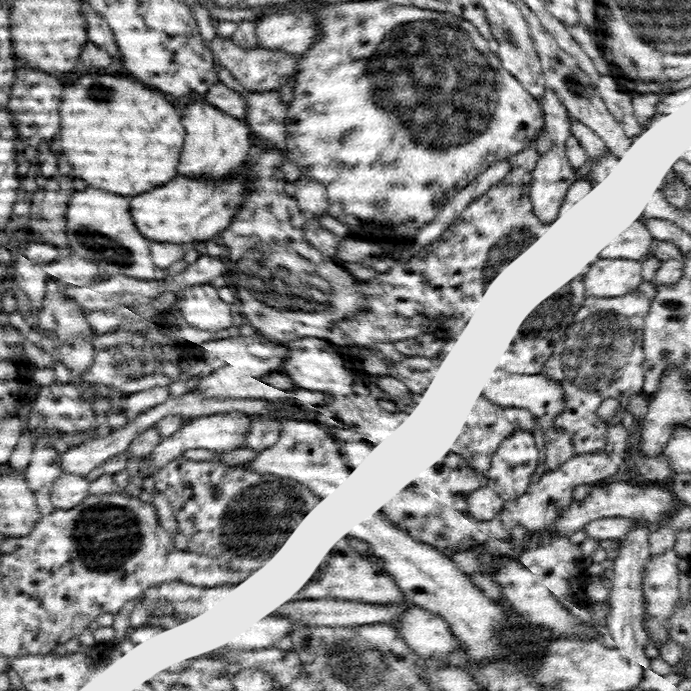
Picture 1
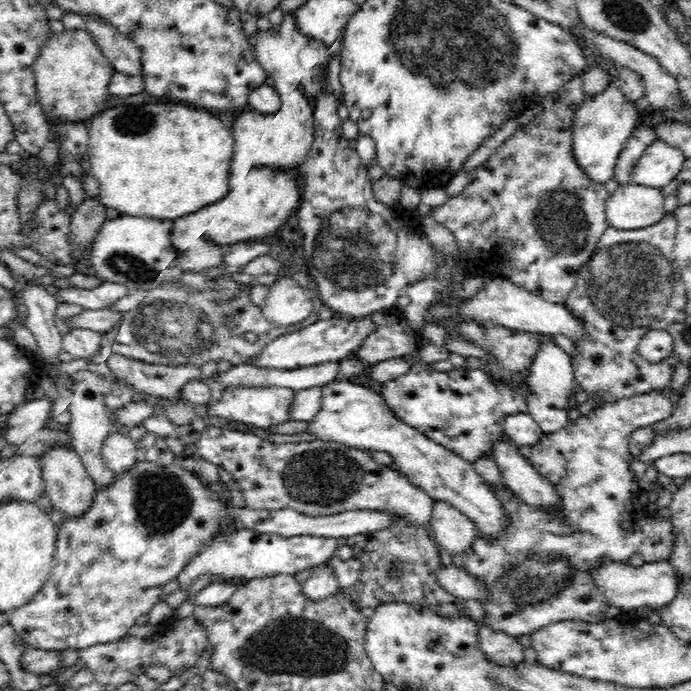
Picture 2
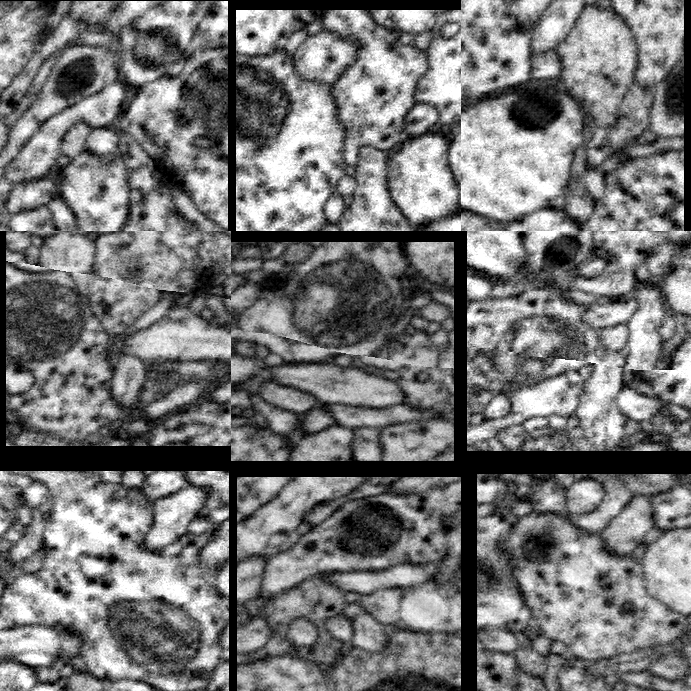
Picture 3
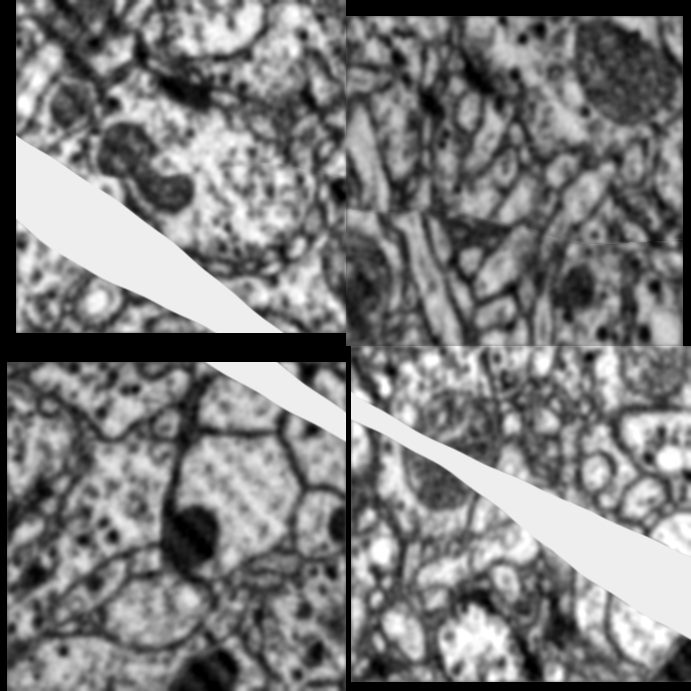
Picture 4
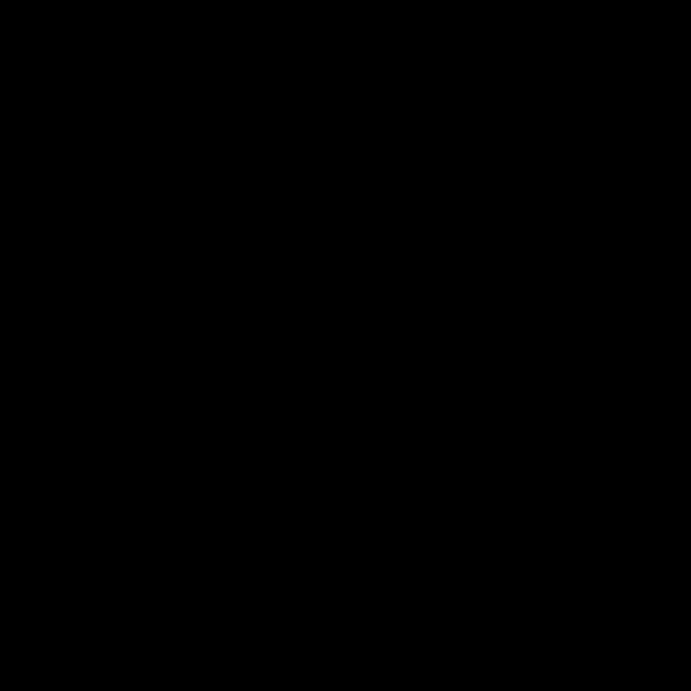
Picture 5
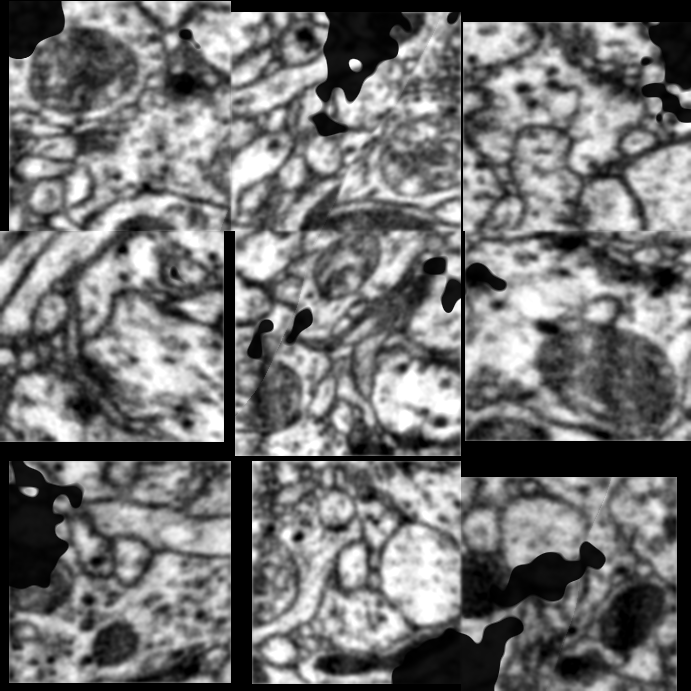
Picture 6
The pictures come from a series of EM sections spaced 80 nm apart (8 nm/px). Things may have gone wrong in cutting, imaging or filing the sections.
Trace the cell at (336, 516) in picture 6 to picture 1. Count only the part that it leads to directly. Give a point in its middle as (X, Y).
(69, 492)

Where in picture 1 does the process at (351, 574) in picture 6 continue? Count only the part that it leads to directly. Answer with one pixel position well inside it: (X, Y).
(9, 501)

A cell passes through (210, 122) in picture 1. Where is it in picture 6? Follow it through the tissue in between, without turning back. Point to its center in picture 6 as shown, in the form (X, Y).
(608, 214)

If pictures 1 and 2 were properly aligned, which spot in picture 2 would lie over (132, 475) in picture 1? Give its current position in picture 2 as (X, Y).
(175, 438)

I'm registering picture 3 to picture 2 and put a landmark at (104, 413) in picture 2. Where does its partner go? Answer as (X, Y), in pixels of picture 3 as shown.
(589, 433)

